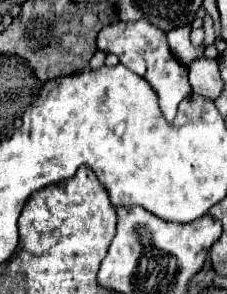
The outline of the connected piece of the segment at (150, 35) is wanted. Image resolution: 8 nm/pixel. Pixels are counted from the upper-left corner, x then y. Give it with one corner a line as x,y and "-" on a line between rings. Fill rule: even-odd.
116,21
114,25
108,25
98,33
96,45
104,53
118,55
120,63
126,65
130,71
146,77
146,81
152,85
152,89
160,97
162,115
166,117
168,123
172,123
176,117
178,103
184,97
188,97
192,93
192,89
188,83
186,67
180,65
180,61
176,61
176,57
172,57
172,53
168,49
166,33
156,29
156,25
150,25
148,21
134,21
134,23
132,21

